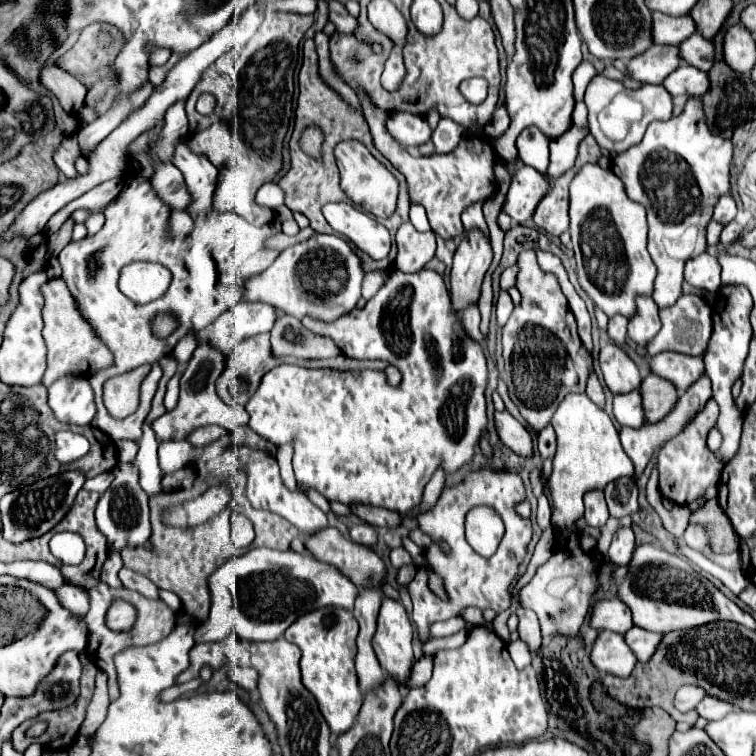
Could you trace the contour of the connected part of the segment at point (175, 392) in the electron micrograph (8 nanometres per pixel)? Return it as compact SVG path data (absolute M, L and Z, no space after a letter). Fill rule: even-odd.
M181 371L167 385L167 395L165 395L165 409L167 411L171 411L171 407L175 407L175 403L179 401L179 377L181 377Z

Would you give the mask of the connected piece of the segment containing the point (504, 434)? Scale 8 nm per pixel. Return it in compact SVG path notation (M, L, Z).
M495 411L495 425L505 447L509 447L519 457L525 457L525 459L533 457L531 435L523 429L523 425L509 411L503 411L503 413Z

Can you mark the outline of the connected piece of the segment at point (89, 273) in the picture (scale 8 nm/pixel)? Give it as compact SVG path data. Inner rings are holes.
M135 175L133 179L127 179L123 183L119 201L115 201L105 211L107 221L105 221L103 229L97 235L89 235L81 241L71 241L59 253L59 261L63 267L63 279L67 281L77 307L81 309L85 319L95 327L99 337L105 341L105 345L113 353L111 367L89 375L89 383L93 387L95 405L97 405L97 413L95 413L95 419L91 421L91 425L95 429L103 431L105 435L109 435L113 441L121 441L121 439L139 441L141 439L141 425L151 411L151 401L157 391L157 383L163 375L159 359L165 357L167 353L171 353L171 349L177 345L177 341L183 339L193 329L191 317L193 317L195 305L193 305L191 291L189 291L189 273L185 269L179 243L169 239L169 235L167 235L169 211L171 211L171 207L167 207L167 203L163 203L163 199L159 199L159 195L153 191L149 179ZM133 261L153 261L153 263L165 265L173 275L169 291L163 297L159 297L147 305L137 305L129 297L125 297L117 287L117 279L119 279L121 267L125 267ZM163 313L173 315L177 321L177 329L167 339L161 339L153 333L153 319ZM145 363L151 365L151 373L145 379L139 409L125 419L113 419L111 415L107 415L107 409L101 399L103 383L109 377L115 377L119 373L125 373L125 371L135 369Z

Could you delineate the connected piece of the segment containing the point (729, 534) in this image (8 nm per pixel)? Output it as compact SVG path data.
M717 498L707 501L691 515L691 523L699 523L709 531L713 549L717 553L731 553L739 547L739 536L719 505Z

